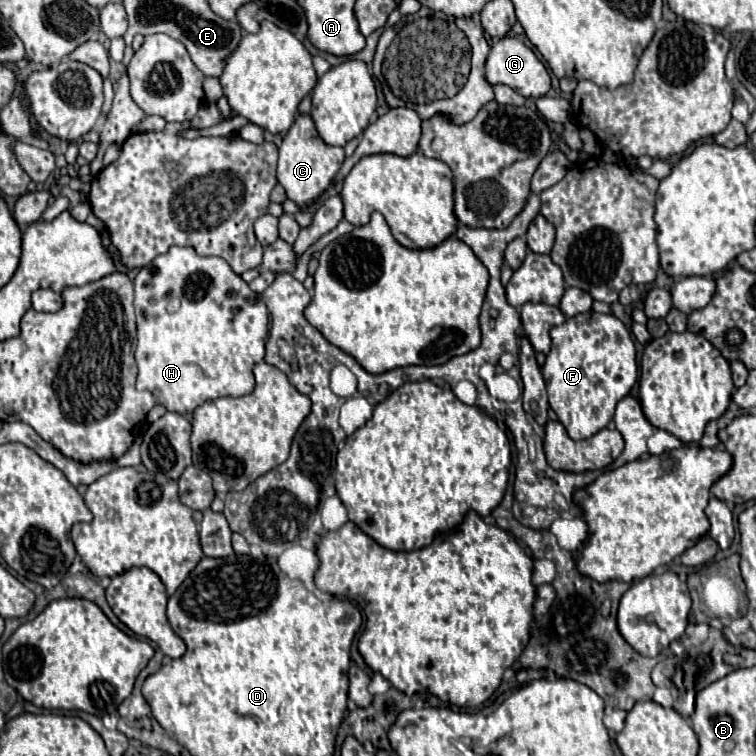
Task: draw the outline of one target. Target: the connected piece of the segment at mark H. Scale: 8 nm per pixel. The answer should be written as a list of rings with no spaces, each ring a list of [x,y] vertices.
[[[171,247],[165,255],[159,255],[149,265],[141,267],[133,283],[135,283],[135,313],[137,313],[135,361],[137,361],[137,367],[139,367],[139,377],[137,377],[137,389],[139,391],[145,391],[145,389],[151,391],[167,411],[181,413],[181,415],[193,413],[207,399],[241,397],[241,395],[247,395],[247,393],[253,391],[253,387],[255,387],[253,367],[259,361],[263,361],[263,357],[265,357],[265,341],[267,341],[267,333],[269,333],[269,311],[267,311],[261,295],[251,291],[249,285],[237,273],[233,273],[233,269],[229,267],[229,263],[225,259],[221,259],[221,257],[201,257],[201,255],[195,253],[193,247]]]

